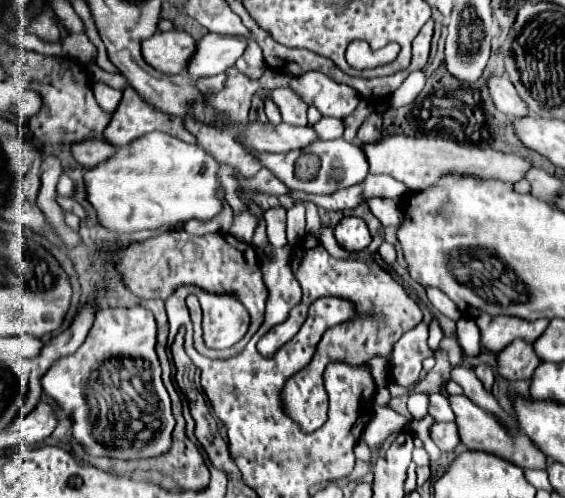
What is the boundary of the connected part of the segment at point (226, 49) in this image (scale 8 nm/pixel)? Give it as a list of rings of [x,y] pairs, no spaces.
[[[209,32],[197,44],[197,52],[191,60],[191,66],[187,68],[187,74],[193,80],[221,74],[227,68],[235,66],[235,62],[247,50],[247,44],[249,40],[243,36],[223,36]]]

